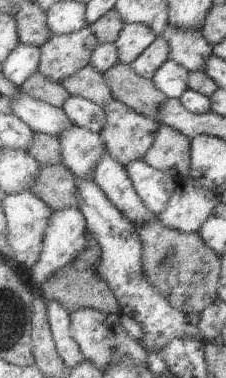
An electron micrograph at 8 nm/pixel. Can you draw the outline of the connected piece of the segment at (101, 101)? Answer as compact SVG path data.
M91 65L85 66L79 72L75 72L73 76L65 78L62 85L71 96L90 100L100 107L109 104L114 99L104 74L95 70Z

